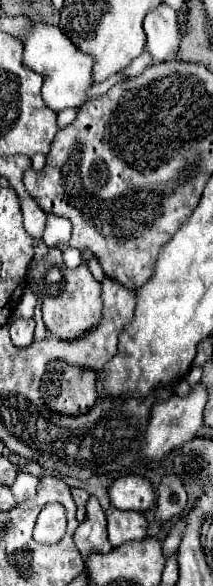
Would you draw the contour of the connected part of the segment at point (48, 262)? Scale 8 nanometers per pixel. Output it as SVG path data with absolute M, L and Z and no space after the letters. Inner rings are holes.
M49 248L47 256L33 264L29 268L29 274L35 276L35 282L39 286L39 294L43 300L43 322L47 326L49 332L53 332L57 338L61 340L73 340L79 338L81 334L85 334L89 328L93 328L99 320L101 320L101 286L99 282L91 276L87 266L79 266L75 270L67 268L63 262L63 252L61 248ZM49 268L57 268L61 274L61 278L57 278L57 282L45 284L45 274Z

